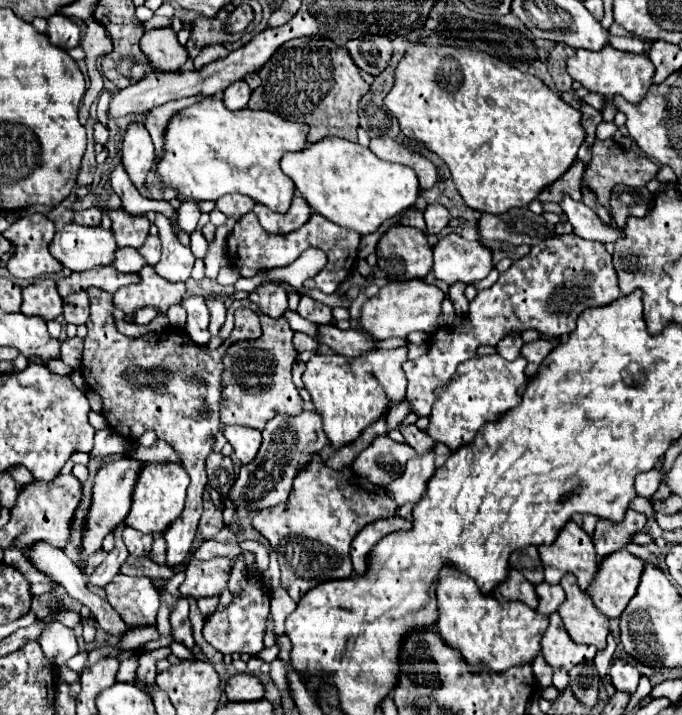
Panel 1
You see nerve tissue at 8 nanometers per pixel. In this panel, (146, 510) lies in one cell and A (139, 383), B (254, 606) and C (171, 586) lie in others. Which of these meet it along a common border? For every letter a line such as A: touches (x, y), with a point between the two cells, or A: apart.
A: touches (185, 498)
B: apart
C: apart

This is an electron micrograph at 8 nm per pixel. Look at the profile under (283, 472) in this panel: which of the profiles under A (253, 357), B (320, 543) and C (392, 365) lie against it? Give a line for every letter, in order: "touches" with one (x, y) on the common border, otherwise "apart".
A: touches (280, 414)
B: touches (289, 492)
C: touches (321, 426)

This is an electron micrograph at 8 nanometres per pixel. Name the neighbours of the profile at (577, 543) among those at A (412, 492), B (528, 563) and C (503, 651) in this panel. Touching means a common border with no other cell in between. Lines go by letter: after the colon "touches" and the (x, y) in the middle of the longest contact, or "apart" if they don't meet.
A: apart
B: touches (542, 563)
C: apart

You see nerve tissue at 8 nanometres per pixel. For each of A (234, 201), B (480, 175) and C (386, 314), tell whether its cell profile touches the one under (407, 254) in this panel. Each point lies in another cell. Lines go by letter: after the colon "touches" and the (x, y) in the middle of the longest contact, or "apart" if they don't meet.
A: apart
B: apart
C: touches (405, 280)

